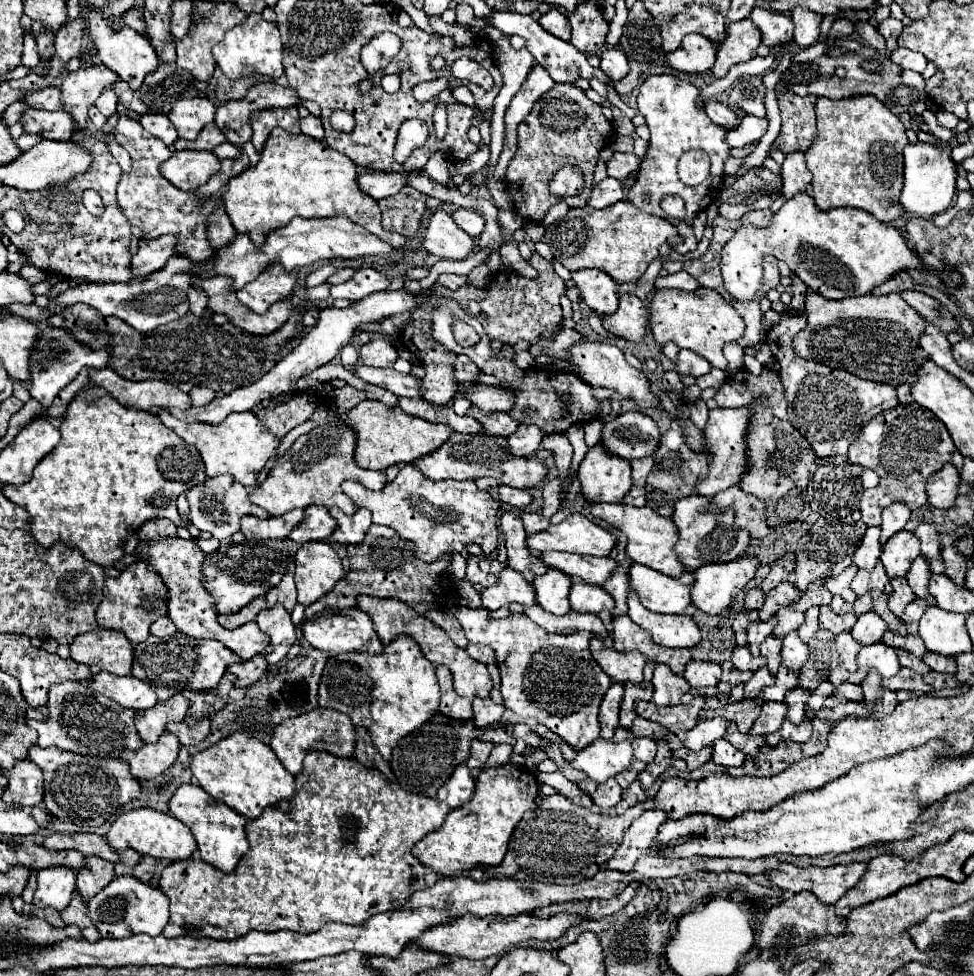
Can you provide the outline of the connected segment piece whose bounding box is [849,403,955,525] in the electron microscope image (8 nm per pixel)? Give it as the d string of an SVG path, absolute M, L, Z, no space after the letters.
M909 403L905 407L897 405L895 409L883 411L877 417L873 417L873 421L861 429L859 439L849 447L849 461L853 461L861 467L873 469L879 475L879 485L875 489L865 489L861 493L861 513L863 513L865 525L879 525L881 511L895 501L903 501L911 509L923 507L927 503L927 493L925 493L927 477L933 477L945 463L949 463L953 453L955 453L955 445L953 445L953 439L951 439L947 427L929 409L925 409L917 403Z

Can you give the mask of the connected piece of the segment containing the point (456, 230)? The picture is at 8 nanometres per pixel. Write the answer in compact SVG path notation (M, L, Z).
M435 211L423 231L423 247L441 259L465 259L475 247L475 239L467 235L445 211Z

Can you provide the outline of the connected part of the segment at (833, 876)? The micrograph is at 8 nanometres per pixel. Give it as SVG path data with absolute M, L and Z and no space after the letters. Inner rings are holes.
M781 863L775 871L767 873L771 883L789 891L811 891L823 903L835 905L851 887L865 875L865 863L833 865L833 867L797 867L793 863Z

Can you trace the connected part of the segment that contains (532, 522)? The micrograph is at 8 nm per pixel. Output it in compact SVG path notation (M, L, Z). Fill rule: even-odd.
M523 511L521 513L521 519L523 519L523 525L525 525L525 531L531 535L531 533L537 533L537 531L543 531L545 527L549 527L549 519L543 517L541 513L529 513L529 511Z

